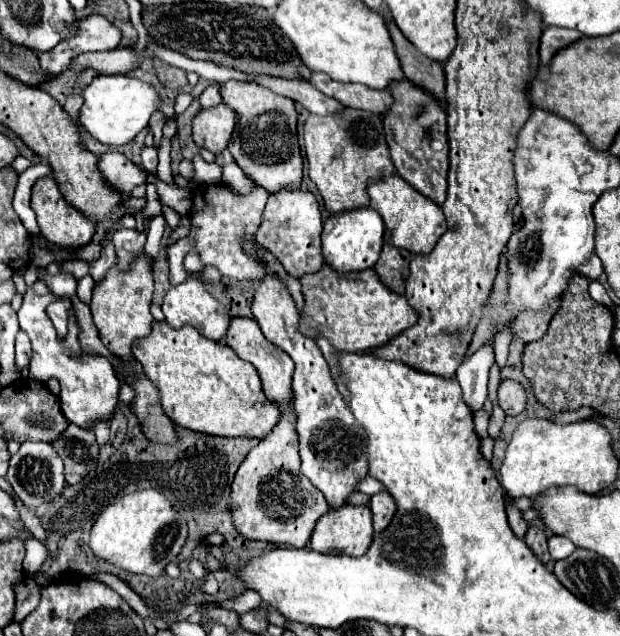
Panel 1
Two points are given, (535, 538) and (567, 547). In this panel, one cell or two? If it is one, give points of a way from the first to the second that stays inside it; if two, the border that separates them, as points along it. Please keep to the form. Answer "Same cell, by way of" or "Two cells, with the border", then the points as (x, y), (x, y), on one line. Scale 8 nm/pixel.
Two cells, with the border (548, 534), (548, 552), (550, 553), (550, 556), (553, 558), (553, 561)

